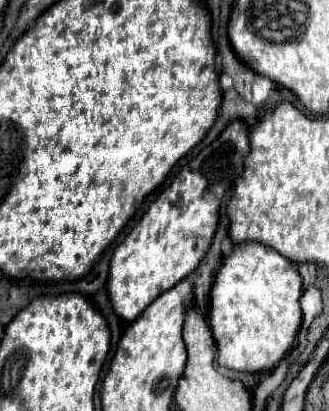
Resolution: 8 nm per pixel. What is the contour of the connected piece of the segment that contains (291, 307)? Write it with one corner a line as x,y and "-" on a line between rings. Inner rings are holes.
261,242
237,244
229,256
223,256
209,292
209,324
217,344
217,364
243,372
275,368
297,338
301,294
303,282
295,262

